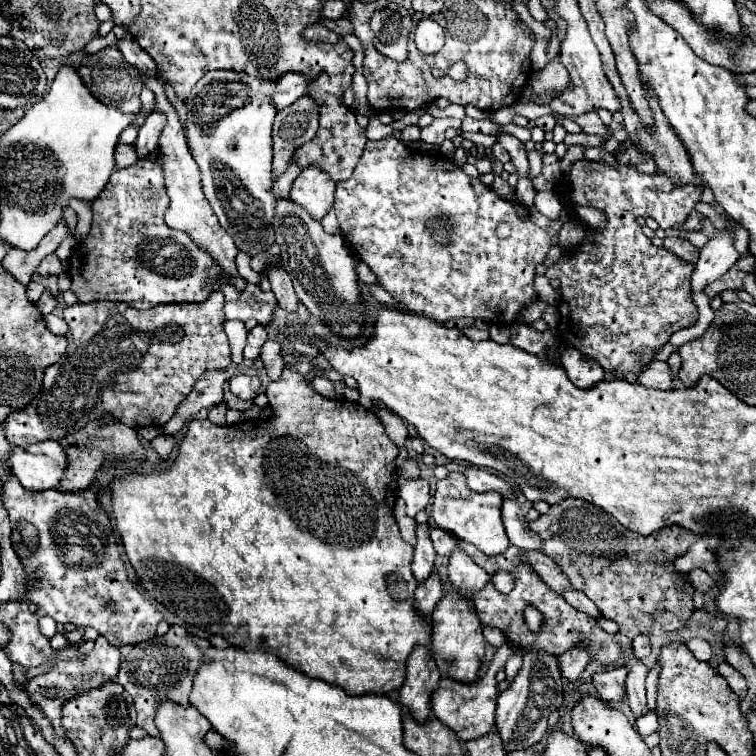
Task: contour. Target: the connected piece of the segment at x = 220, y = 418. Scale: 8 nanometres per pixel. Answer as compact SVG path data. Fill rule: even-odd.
M219 403L215 407L209 409L209 421L215 423L215 425L225 425L225 411L227 411L227 405L225 403Z

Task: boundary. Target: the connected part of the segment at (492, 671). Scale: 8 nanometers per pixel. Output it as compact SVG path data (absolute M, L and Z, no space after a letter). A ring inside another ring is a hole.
M503 645L497 649L497 655L495 659L491 661L487 673L475 681L475 683L457 683L453 679L441 679L439 683L439 691L435 691L433 695L433 713L439 721L443 721L447 727L451 727L461 741L469 741L469 739L477 739L477 737L483 737L487 735L491 729L493 729L493 715L495 715L495 705L497 705L497 697L499 697L499 689L497 689L497 681L495 681L495 675L499 671L499 667L505 665L505 661L509 659L509 655L513 653L513 647L511 645Z

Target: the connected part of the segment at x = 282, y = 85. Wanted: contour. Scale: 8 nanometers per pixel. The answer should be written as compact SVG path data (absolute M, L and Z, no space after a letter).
M283 75L277 81L277 89L271 95L271 103L275 105L277 111L289 107L291 103L295 103L301 95L305 95L307 89L307 79L303 75Z

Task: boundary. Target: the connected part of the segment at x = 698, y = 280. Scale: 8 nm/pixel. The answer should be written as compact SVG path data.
M717 231L717 235L715 235L713 239L709 239L709 243L701 249L701 257L699 257L699 261L697 261L697 265L695 265L695 271L693 271L693 275L691 275L691 299L693 299L693 303L697 305L699 319L697 319L697 323L695 323L693 327L683 329L683 331L677 331L675 335L671 335L671 341L669 341L671 345L681 347L683 343L689 343L689 341L693 341L693 339L699 339L699 337L709 329L709 325L713 323L715 313L713 313L713 309L711 309L711 299L705 295L703 289L705 289L707 285L711 285L713 281L717 281L725 271L729 271L729 267L731 267L737 259L739 259L739 253L735 251L733 241L731 241L731 235L729 235L727 231Z

